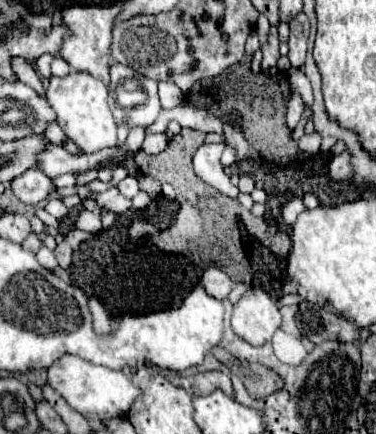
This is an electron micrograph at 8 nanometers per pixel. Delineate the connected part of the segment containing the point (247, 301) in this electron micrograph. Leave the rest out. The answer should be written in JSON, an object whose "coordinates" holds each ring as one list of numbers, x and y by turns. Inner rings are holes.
{"coordinates":[[250,288,234,306,232,330,248,344,266,344,278,328,280,310,262,288]]}

